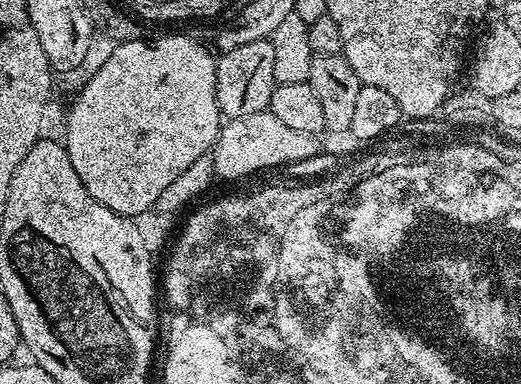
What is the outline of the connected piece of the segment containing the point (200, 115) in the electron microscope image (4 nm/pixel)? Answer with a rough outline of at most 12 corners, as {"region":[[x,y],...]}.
{"region":[[116,43],[67,112],[85,190],[147,213],[215,147],[216,57]]}

